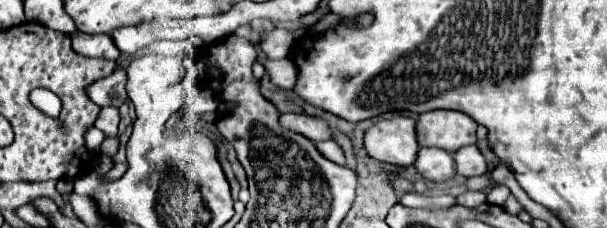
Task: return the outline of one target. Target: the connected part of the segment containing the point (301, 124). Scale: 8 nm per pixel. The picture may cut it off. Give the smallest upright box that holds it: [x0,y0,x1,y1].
[280,112,332,141]

